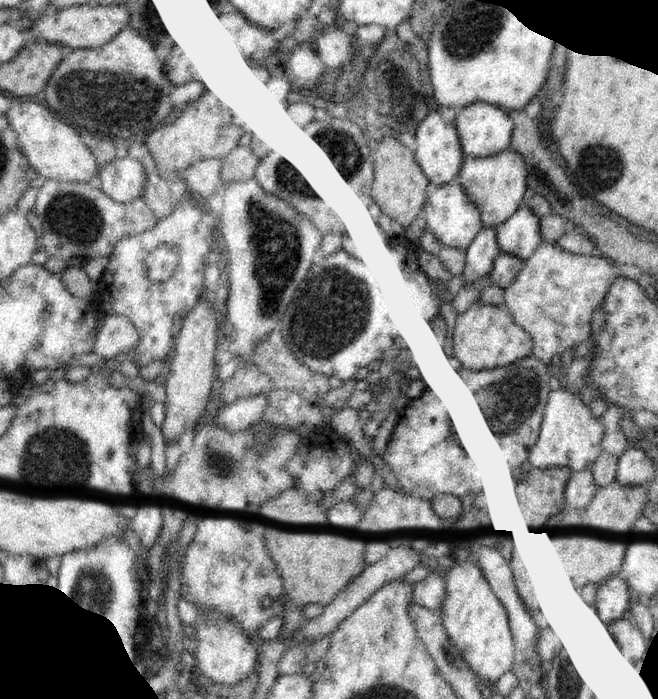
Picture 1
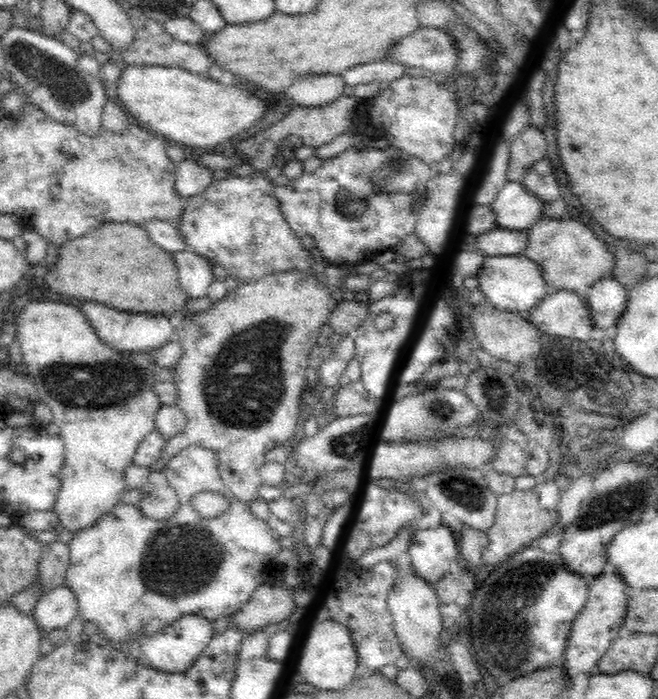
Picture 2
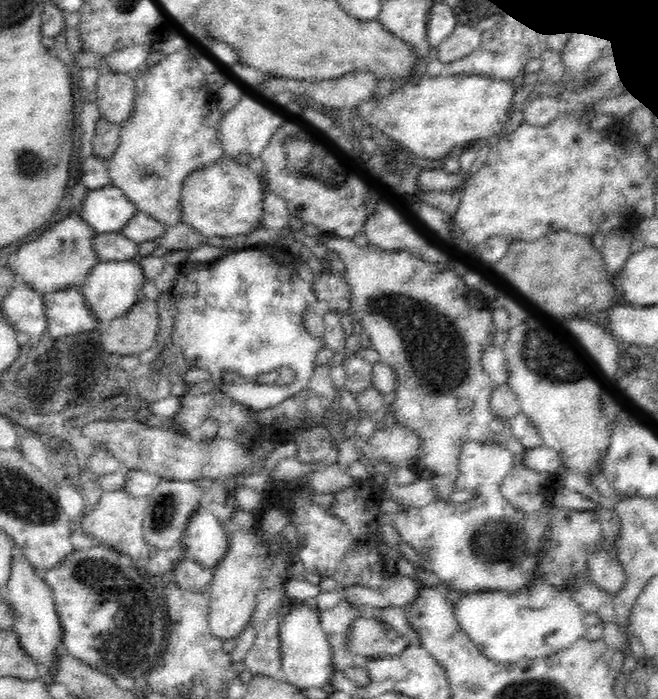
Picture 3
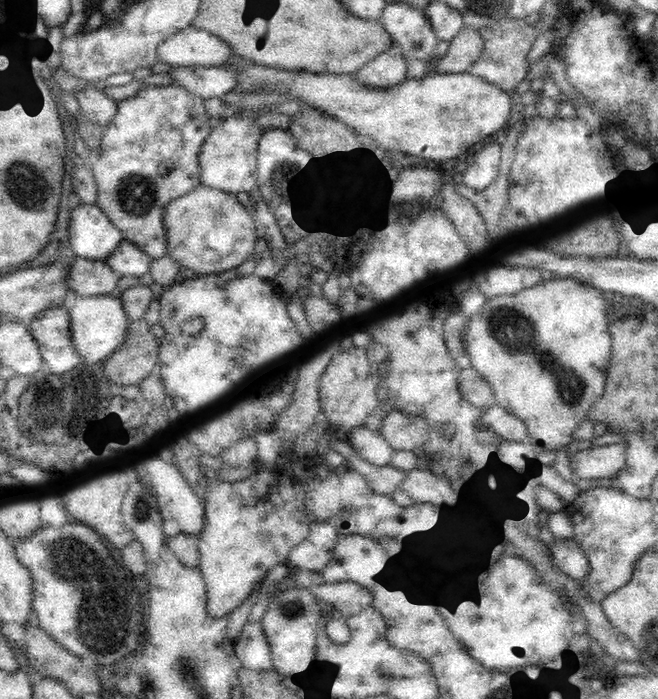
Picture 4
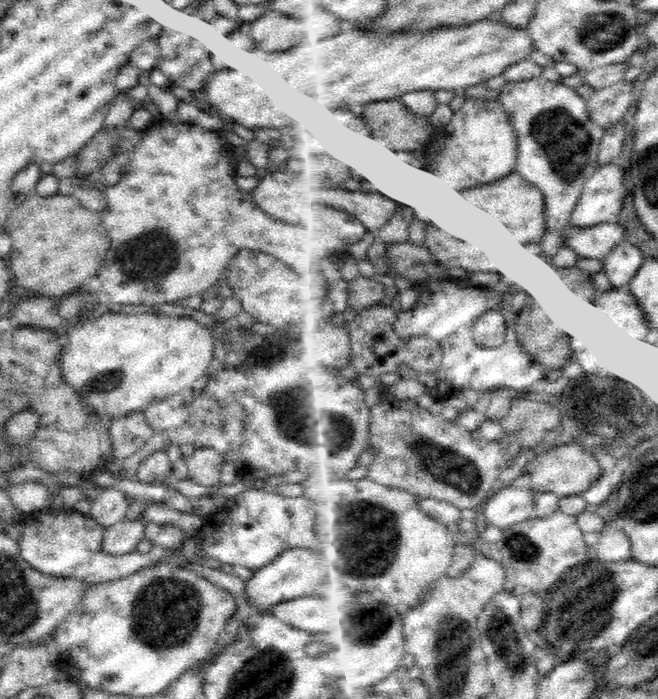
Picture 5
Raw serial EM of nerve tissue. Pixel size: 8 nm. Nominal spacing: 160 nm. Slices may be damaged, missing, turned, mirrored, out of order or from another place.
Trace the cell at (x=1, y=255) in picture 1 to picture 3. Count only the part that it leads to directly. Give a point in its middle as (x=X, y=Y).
(x=307, y=662)

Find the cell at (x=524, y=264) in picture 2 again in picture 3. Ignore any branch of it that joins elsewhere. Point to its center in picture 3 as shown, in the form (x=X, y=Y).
(x=113, y=287)

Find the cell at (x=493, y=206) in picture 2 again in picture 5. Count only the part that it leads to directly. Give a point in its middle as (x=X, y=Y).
(x=602, y=196)

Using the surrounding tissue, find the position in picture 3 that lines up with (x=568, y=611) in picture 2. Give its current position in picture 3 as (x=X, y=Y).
(x=77, y=615)

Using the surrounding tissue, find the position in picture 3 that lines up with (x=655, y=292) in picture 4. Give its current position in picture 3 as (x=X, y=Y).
(x=654, y=337)

